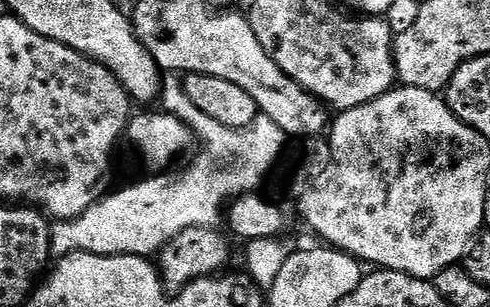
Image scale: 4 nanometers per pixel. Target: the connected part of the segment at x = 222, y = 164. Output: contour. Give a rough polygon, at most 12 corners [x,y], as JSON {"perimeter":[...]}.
{"perimeter":[[171,77],[162,110],[203,142],[51,228],[51,254],[158,256],[271,175],[289,136],[229,129]]}

